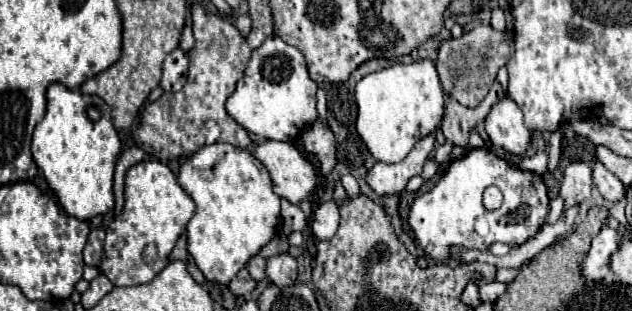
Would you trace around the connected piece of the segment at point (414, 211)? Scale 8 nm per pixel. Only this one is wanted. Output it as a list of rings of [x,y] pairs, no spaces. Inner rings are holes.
[[[469,149],[463,159],[451,161],[429,193],[415,199],[409,211],[409,225],[425,253],[435,261],[445,261],[451,245],[475,247],[479,251],[485,251],[495,241],[511,247],[523,245],[541,229],[547,211],[549,197],[541,175],[515,169],[489,149]],[[489,185],[497,185],[503,193],[503,205],[495,211],[483,207],[483,191]]]

